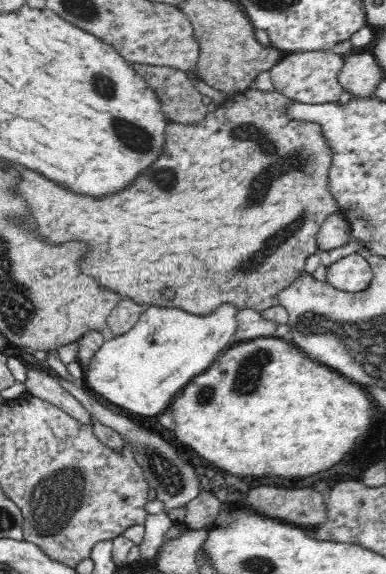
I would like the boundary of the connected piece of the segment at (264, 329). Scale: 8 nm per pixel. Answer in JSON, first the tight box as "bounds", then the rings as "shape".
{"bounds":[235,309,278,342],"shape":[[[253,309],[239,310],[237,312],[237,332],[235,332],[235,342],[250,341],[261,337],[275,336],[278,322],[263,318],[261,312]]]}

